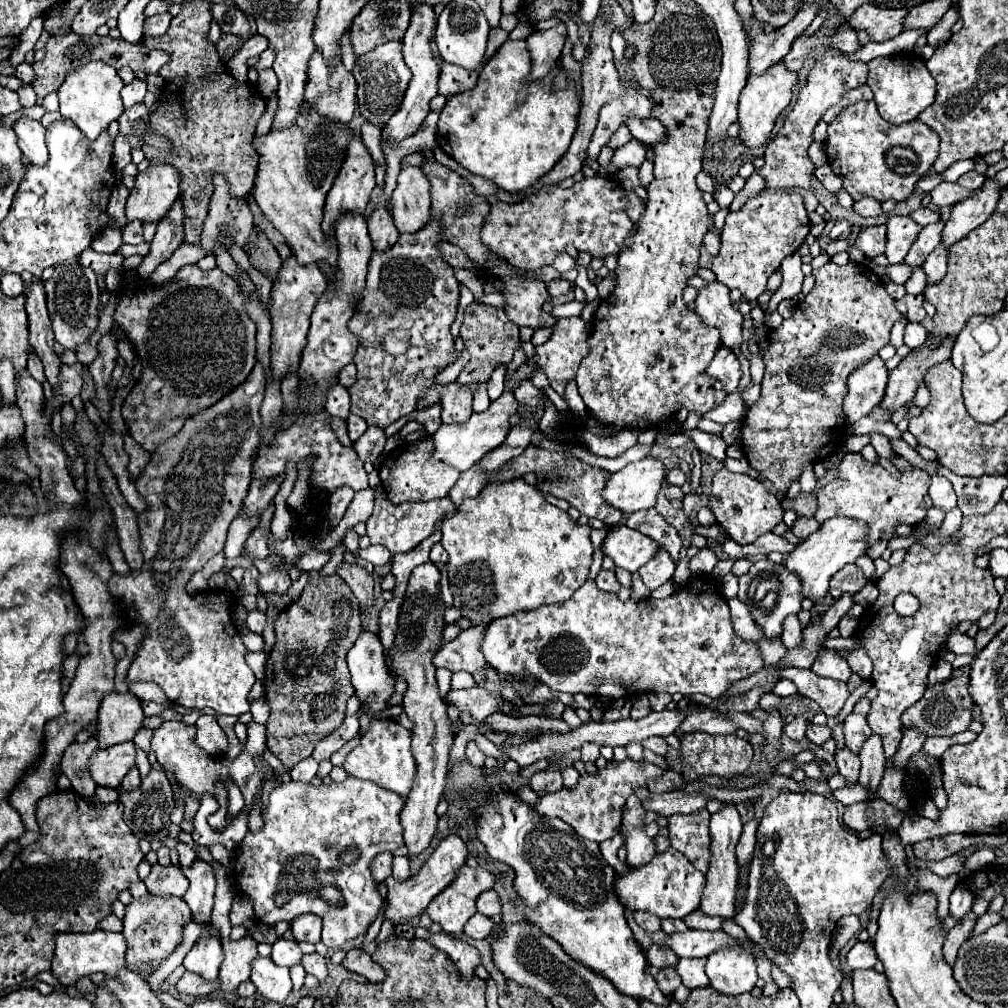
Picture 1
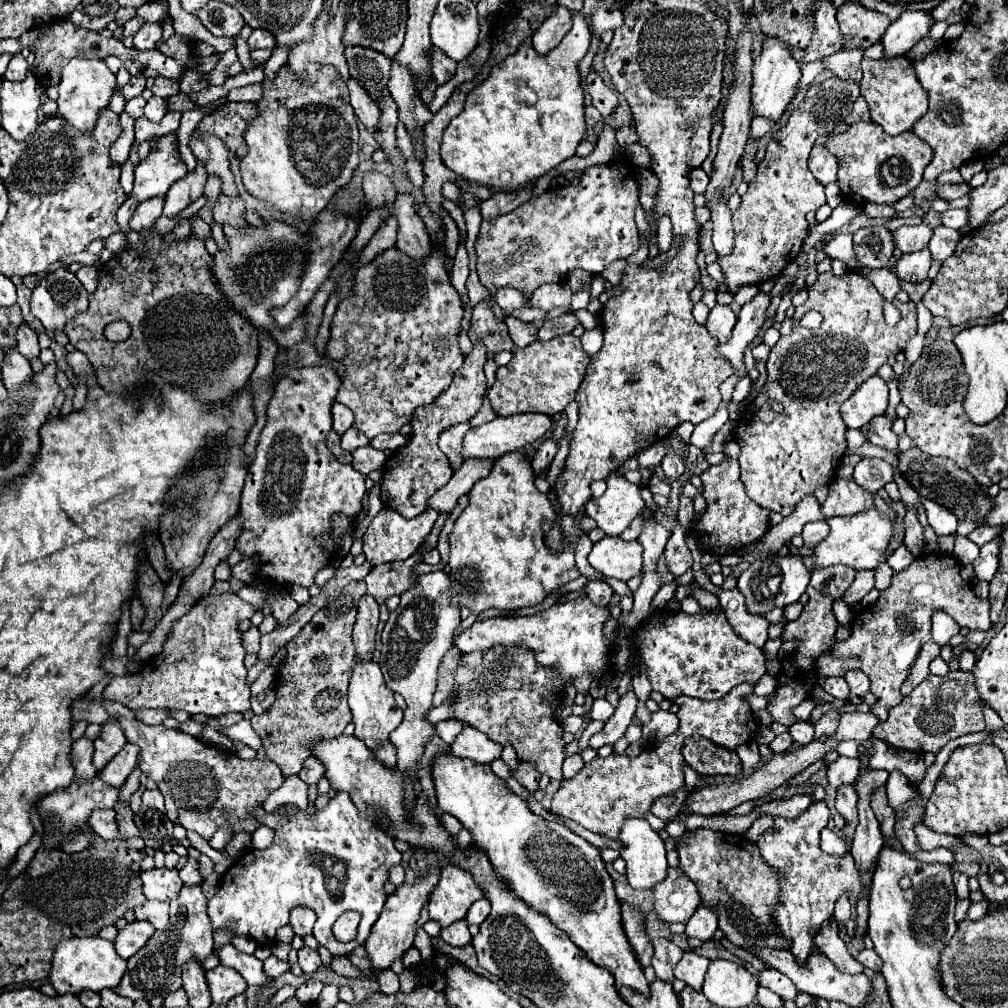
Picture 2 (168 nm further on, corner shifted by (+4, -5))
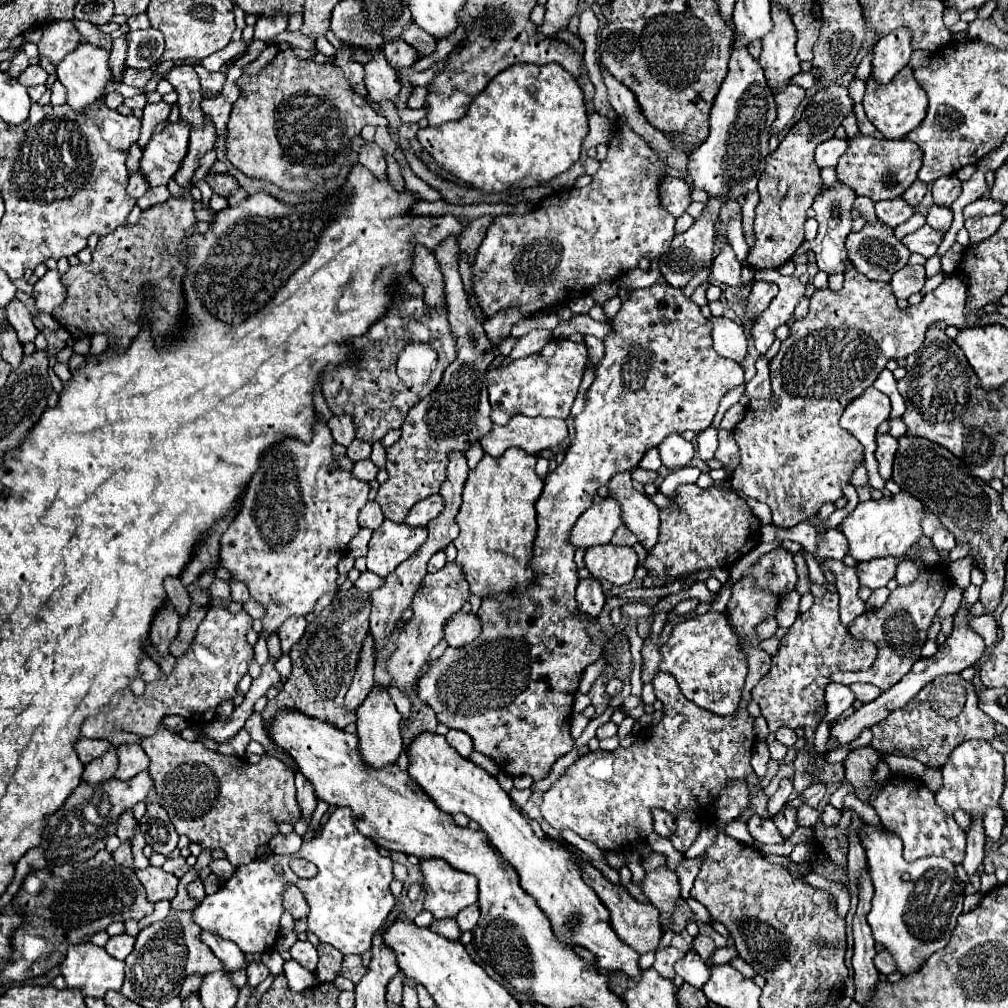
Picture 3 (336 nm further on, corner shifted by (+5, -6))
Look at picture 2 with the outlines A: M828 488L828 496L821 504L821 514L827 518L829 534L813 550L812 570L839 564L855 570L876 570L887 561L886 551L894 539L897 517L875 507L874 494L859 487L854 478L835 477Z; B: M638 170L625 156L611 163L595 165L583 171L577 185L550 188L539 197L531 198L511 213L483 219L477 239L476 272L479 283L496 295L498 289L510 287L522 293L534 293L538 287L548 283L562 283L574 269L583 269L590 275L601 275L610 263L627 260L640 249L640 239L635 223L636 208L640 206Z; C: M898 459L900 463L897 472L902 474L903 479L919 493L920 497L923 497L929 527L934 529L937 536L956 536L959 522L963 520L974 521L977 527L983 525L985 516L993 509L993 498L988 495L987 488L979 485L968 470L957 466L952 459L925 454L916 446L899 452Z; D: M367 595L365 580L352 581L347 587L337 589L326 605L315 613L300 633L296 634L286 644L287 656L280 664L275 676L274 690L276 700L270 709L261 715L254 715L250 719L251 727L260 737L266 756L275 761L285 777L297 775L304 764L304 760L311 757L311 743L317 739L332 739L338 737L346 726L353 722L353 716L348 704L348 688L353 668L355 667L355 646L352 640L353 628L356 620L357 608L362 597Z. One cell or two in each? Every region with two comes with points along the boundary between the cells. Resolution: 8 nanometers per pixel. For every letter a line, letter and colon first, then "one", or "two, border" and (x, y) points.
A: two, border (874, 507), (861, 510), (858, 513), (834, 515), (827, 518)
B: one
C: two, border (923, 500), (930, 498), (942, 504), (959, 521)
D: one

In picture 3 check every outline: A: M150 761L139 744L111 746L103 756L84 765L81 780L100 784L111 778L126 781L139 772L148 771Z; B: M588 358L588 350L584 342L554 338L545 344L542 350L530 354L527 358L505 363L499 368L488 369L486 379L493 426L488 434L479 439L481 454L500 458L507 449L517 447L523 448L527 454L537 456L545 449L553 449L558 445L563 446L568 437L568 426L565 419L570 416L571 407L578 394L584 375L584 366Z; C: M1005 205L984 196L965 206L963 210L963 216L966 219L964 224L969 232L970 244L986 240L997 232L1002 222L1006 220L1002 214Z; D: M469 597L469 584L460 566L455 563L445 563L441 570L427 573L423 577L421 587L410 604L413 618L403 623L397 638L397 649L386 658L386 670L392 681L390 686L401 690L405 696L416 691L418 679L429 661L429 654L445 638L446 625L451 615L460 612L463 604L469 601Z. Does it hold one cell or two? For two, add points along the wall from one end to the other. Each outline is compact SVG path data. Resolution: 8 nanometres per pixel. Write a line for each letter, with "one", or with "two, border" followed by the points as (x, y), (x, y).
A: two, border (117, 746), (117, 764), (114, 776)
B: two, border (564, 419), (516, 413), (507, 423), (502, 425), (493, 424)
C: two, border (1001, 212), (998, 211), (966, 219)
D: one

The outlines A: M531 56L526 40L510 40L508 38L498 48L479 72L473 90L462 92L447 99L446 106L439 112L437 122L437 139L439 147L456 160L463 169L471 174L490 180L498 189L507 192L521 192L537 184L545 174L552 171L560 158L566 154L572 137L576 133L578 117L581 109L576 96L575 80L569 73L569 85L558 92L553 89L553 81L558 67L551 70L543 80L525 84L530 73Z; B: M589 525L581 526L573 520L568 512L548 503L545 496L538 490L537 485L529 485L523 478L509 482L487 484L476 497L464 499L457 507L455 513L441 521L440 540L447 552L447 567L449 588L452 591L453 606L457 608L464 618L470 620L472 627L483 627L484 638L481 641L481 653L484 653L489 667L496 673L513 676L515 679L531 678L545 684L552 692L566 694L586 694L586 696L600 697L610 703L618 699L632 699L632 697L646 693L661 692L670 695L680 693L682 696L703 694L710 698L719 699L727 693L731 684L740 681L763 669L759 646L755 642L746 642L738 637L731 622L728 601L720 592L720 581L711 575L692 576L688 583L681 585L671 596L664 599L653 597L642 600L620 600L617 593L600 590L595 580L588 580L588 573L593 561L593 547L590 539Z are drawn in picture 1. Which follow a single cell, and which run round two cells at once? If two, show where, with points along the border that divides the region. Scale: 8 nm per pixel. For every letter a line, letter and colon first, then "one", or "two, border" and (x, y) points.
A: one
B: two, border (587, 579), (563, 601), (503, 615), (484, 628)

